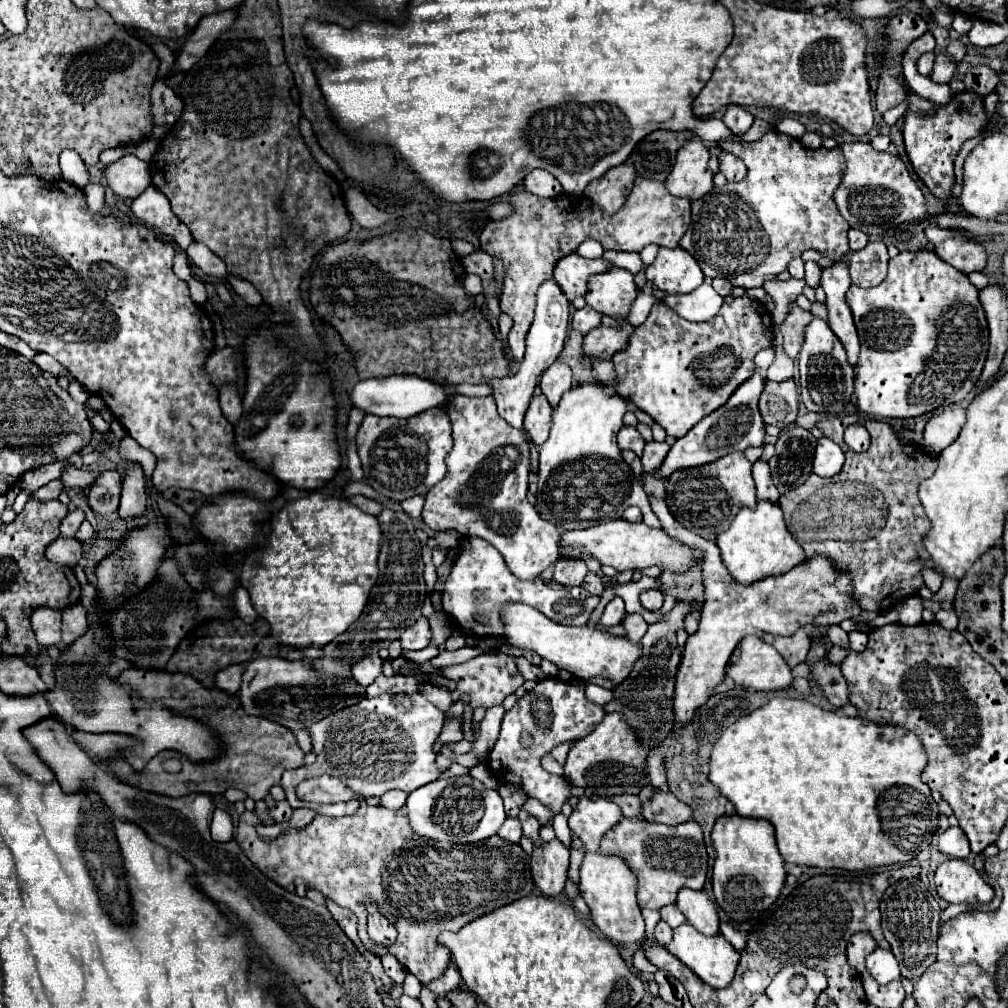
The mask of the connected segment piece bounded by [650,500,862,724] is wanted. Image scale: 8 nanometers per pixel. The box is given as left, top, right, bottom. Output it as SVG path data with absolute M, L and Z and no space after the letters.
M650 500L650 504L654 514L660 518L666 534L678 538L678 542L690 546L700 554L698 566L702 568L706 588L706 600L702 606L698 632L688 636L686 650L676 674L674 714L678 722L690 722L694 710L702 706L710 698L714 686L726 678L728 660L736 644L744 636L764 632L790 636L800 626L812 622L822 626L840 624L844 618L856 618L862 612L862 608L850 596L850 580L846 578L846 574L840 574L828 558L816 556L804 564L798 564L782 576L768 576L760 582L754 582L752 586L742 586L728 574L726 566L720 560L718 546L714 542L698 538L698 534L686 530L680 522L676 522L664 500Z

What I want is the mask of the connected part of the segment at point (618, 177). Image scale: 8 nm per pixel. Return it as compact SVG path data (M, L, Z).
M624 162L620 166L610 168L602 178L596 178L590 182L584 190L584 196L590 198L600 210L608 216L612 216L616 210L620 210L632 192L636 180L636 170L630 162Z

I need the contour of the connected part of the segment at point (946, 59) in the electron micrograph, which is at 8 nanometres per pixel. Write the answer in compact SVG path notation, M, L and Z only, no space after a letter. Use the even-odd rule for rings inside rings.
M940 50L940 52L936 52L936 64L934 64L934 72L930 74L930 78L946 84L954 76L956 66L958 66L956 60L952 60L952 56L948 56L946 50Z

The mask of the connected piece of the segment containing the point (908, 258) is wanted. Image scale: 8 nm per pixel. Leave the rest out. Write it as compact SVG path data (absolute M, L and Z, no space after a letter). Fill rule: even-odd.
M900 252L898 256L890 258L888 262L888 276L880 286L874 288L860 288L860 286L850 286L846 300L850 304L854 322L856 322L856 330L860 336L860 356L858 356L858 364L856 364L856 380L854 380L854 394L858 396L858 410L868 414L868 416L882 416L882 418L910 418L910 416L920 416L926 412L932 412L936 408L948 406L948 404L956 404L960 400L966 398L966 394L974 388L974 382L978 380L982 368L984 368L984 360L986 360L986 352L988 352L988 322L986 322L986 314L984 308L978 300L978 290L970 284L968 276L960 270L956 270L954 266L946 264L944 260L940 260L934 252Z

